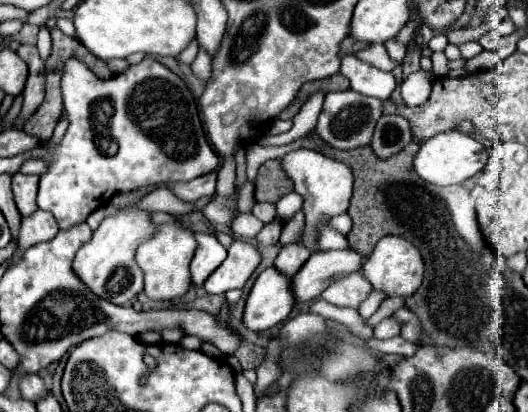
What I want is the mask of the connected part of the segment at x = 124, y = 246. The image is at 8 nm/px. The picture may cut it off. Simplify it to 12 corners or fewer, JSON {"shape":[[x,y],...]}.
{"shape":[[120,210],[78,250],[74,272],[96,296],[128,304],[144,286],[136,248],[156,226]]}

